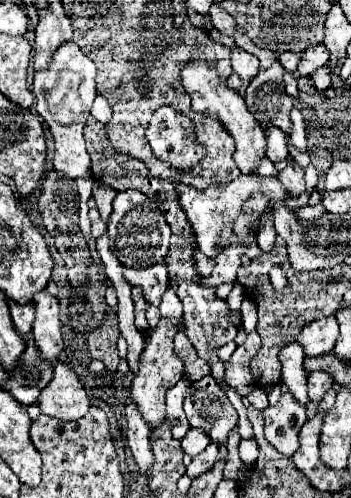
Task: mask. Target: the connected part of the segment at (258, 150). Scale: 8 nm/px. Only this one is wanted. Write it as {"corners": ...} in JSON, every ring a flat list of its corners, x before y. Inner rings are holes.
{"corners":[[187,61,187,65,181,69,181,85,185,87,187,95,191,97,191,107,197,113,205,113,209,117,215,117,227,133,235,139,235,163,243,173,255,173,255,167,265,157,265,135,259,125,259,121,249,113,245,99,235,91,227,87,227,81,219,77,219,73,209,67,207,61]]}

